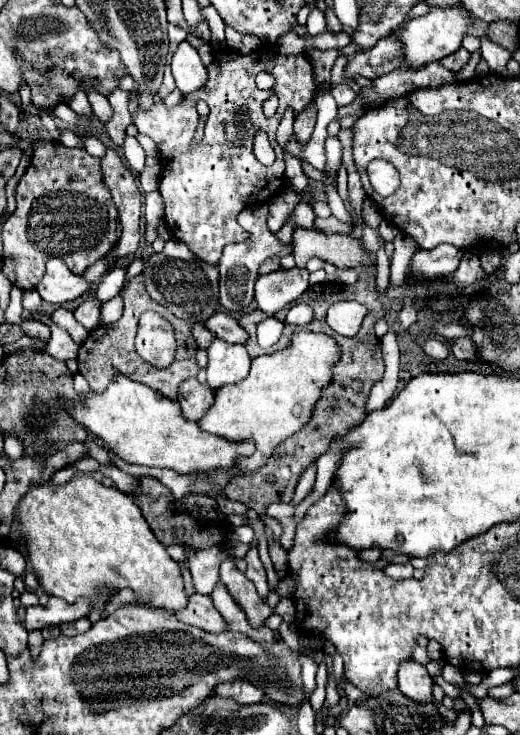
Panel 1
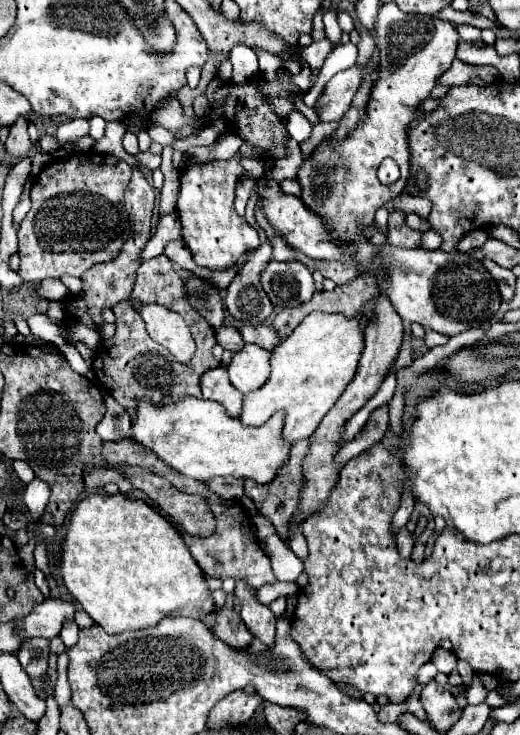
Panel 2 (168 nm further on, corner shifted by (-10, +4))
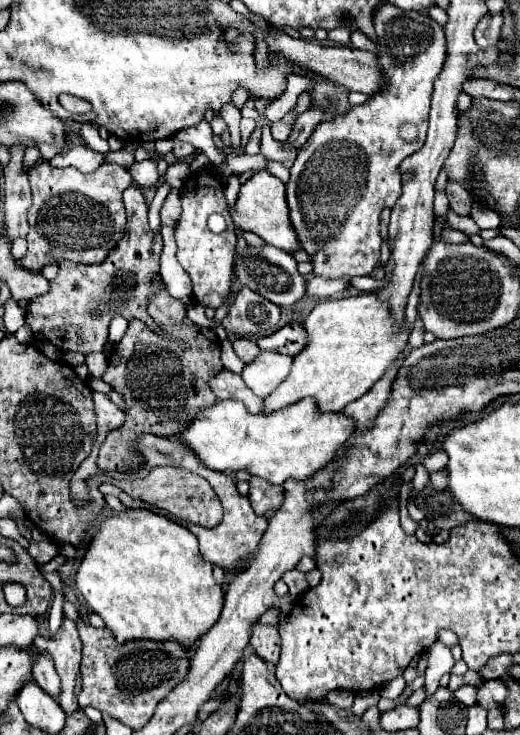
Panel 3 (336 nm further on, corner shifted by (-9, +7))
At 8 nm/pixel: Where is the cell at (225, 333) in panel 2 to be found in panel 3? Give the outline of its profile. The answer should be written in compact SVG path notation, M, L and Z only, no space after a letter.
M239 337L239 339L233 341L233 351L239 355L239 359L241 359L243 363L249 363L249 361L253 361L255 355L259 353L259 347L257 347L255 341L245 339L245 337Z

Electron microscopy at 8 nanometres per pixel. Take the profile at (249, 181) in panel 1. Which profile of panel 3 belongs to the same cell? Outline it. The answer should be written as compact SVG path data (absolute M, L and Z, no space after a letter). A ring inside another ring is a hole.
M205 169L187 179L183 187L183 213L175 225L175 241L177 241L177 261L193 281L195 301L201 303L203 307L217 309L231 287L237 237L235 237L235 225L227 211L223 183L213 171ZM211 213L221 213L227 219L227 229L223 233L211 233L207 229L207 217Z

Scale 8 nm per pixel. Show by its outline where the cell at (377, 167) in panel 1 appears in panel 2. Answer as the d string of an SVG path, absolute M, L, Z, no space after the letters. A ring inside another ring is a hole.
M394 2L380 4L374 28L376 28L376 44L378 44L380 60L378 60L374 88L370 92L370 100L366 104L366 114L362 122L336 144L330 144L330 138L324 138L320 146L306 158L306 162L298 170L298 184L302 188L300 200L310 212L314 212L316 216L324 220L324 224L330 230L332 240L340 246L352 246L356 236L364 234L364 230L374 224L376 210L402 194L410 178L410 148L408 148L410 124L418 118L416 112L418 112L420 102L430 96L432 88L436 86L436 80L450 68L452 60L456 58L456 48L458 48L458 32L450 22L444 22L436 16L406 14ZM384 158L394 158L402 172L402 176L390 186L380 184L376 176L376 170Z

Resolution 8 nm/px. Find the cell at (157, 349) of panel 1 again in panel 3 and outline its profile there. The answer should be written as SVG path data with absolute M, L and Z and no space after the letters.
M131 185L123 193L123 204L127 211L127 229L123 241L109 253L109 257L99 265L83 265L83 263L61 263L59 275L55 281L51 281L51 287L45 295L39 295L29 301L27 305L27 323L31 325L33 333L43 333L47 339L51 339L61 351L103 351L107 341L107 327L113 315L123 315L125 319L141 319L145 325L155 329L159 337L167 337L167 331L159 329L159 325L149 317L147 313L147 295L153 291L151 277L159 273L159 257L161 257L161 235L151 231L147 225L147 201L137 185Z

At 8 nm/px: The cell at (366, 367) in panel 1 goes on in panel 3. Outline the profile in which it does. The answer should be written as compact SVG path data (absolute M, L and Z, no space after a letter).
M251 477L249 481L249 501L257 515L265 515L271 509L279 509L283 503L285 489L279 485L271 485L259 477Z

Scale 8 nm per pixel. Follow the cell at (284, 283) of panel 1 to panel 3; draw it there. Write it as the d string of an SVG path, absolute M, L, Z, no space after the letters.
M271 245L261 247L261 249L247 247L241 253L241 257L235 255L235 267L237 267L237 287L233 289L233 295L243 285L249 285L253 291L261 293L271 303L275 303L279 307L289 307L293 303L297 303L301 297L305 297L305 293L307 293L307 279L305 279L305 275L299 273L295 257L277 247L271 247Z

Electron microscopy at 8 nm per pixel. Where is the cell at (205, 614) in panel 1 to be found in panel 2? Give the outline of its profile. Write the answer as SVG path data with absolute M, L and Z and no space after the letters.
M232 600L226 602L226 608L216 610L214 614L214 634L234 650L244 650L252 642L248 628L240 628L240 614L236 612Z

